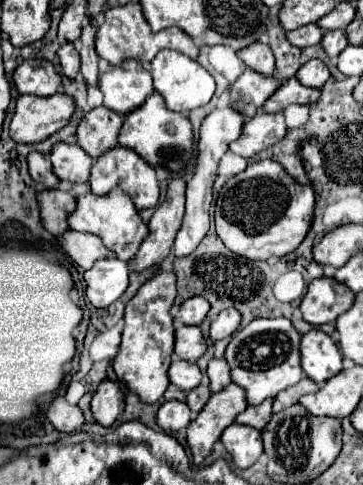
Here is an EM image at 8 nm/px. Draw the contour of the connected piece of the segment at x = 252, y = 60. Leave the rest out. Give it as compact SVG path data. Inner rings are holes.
M255 43L255 45L247 45L247 49L241 49L237 51L237 55L245 61L247 67L255 69L257 73L263 73L263 75L273 75L273 69L275 69L275 59L273 59L273 53L269 49L269 45L265 43Z

